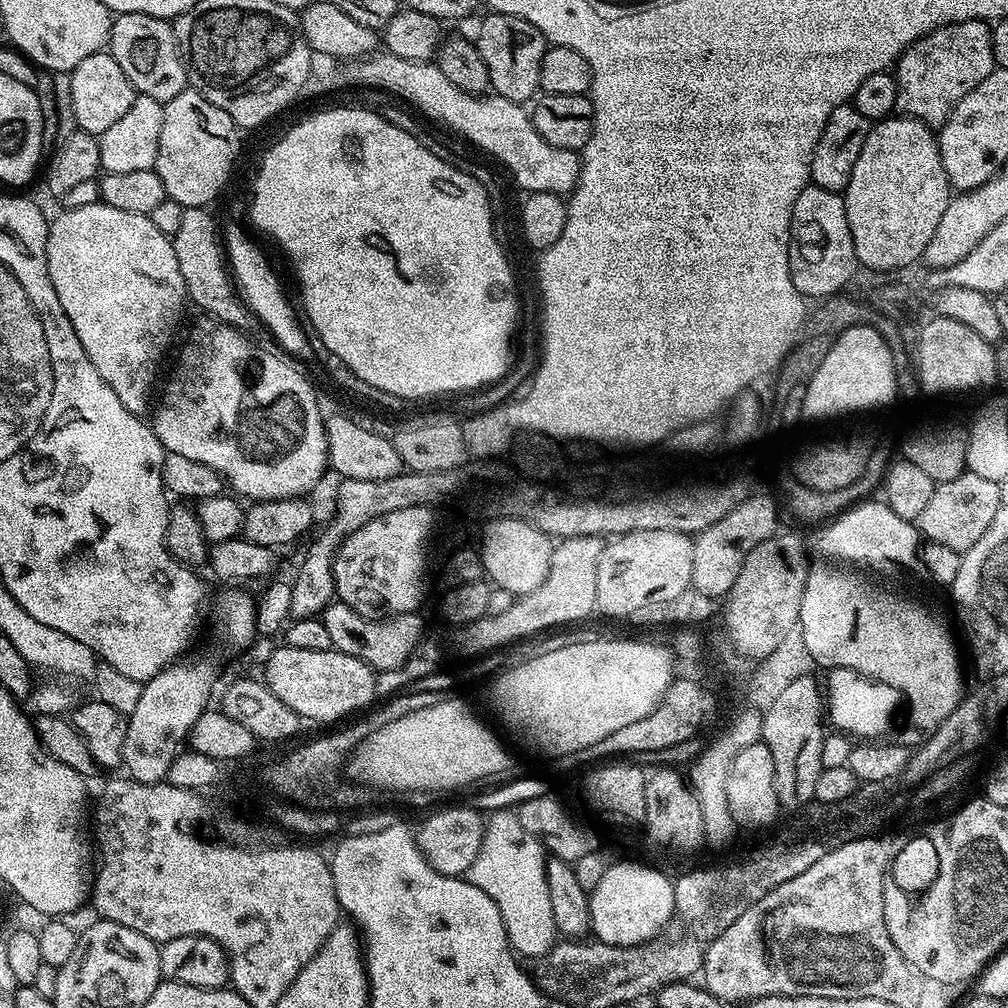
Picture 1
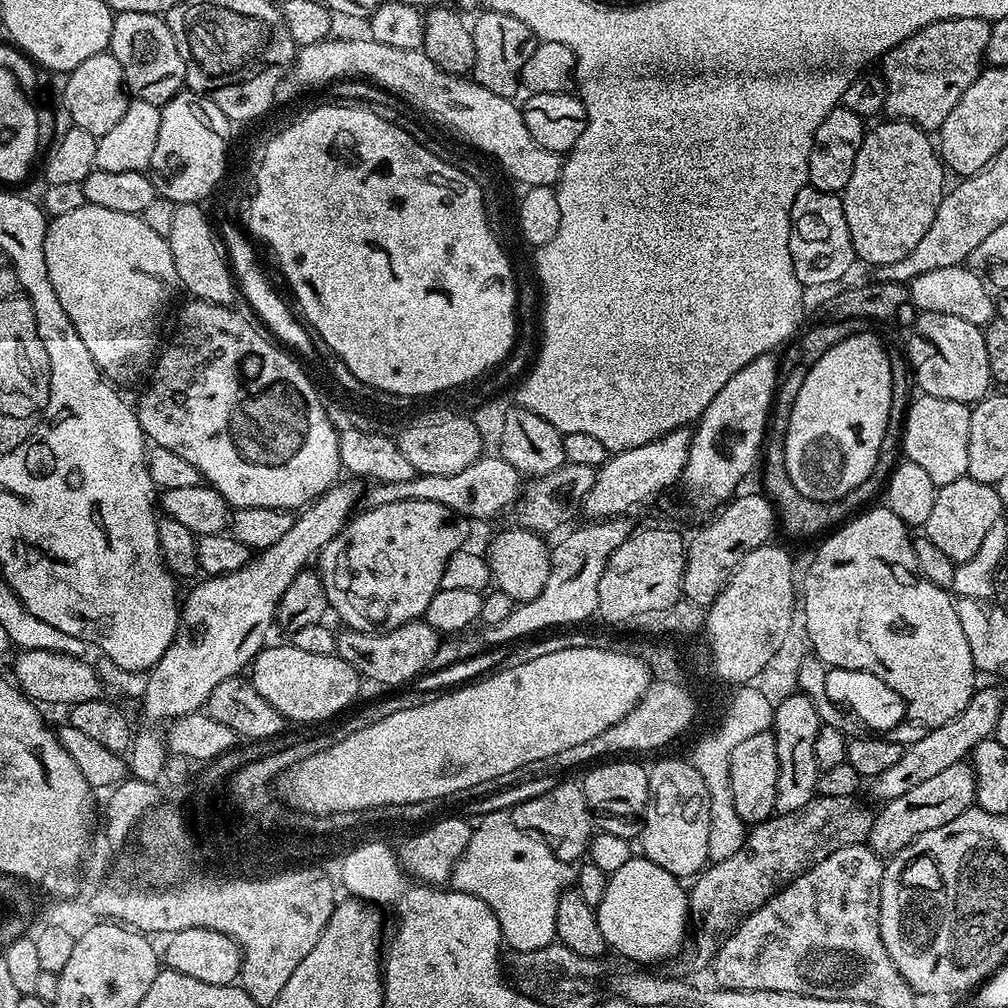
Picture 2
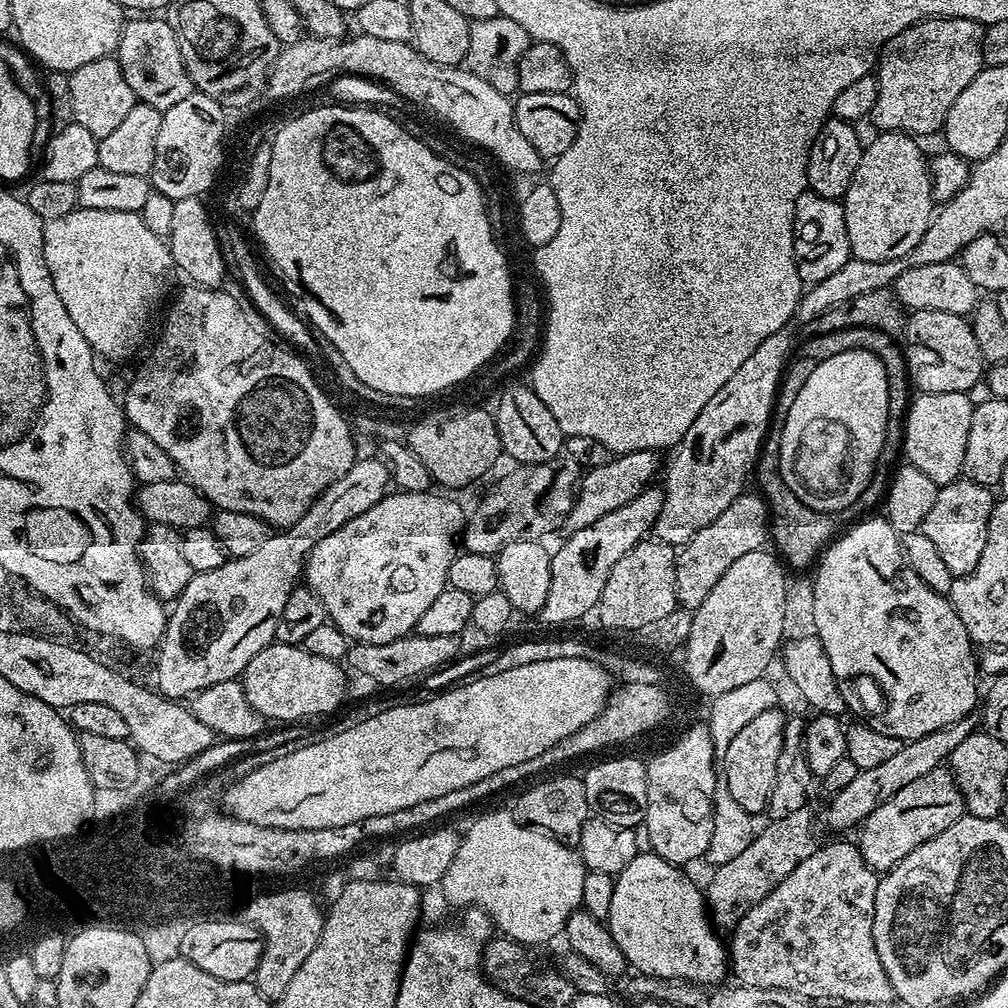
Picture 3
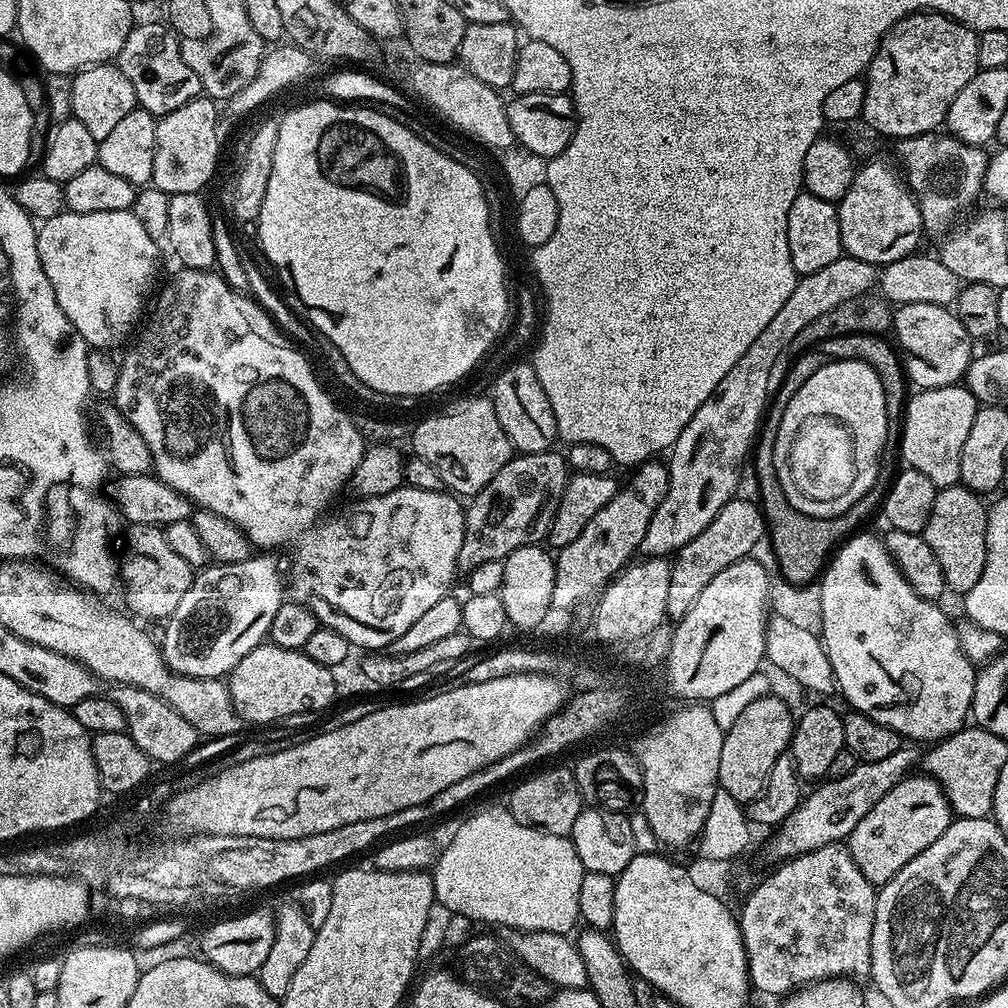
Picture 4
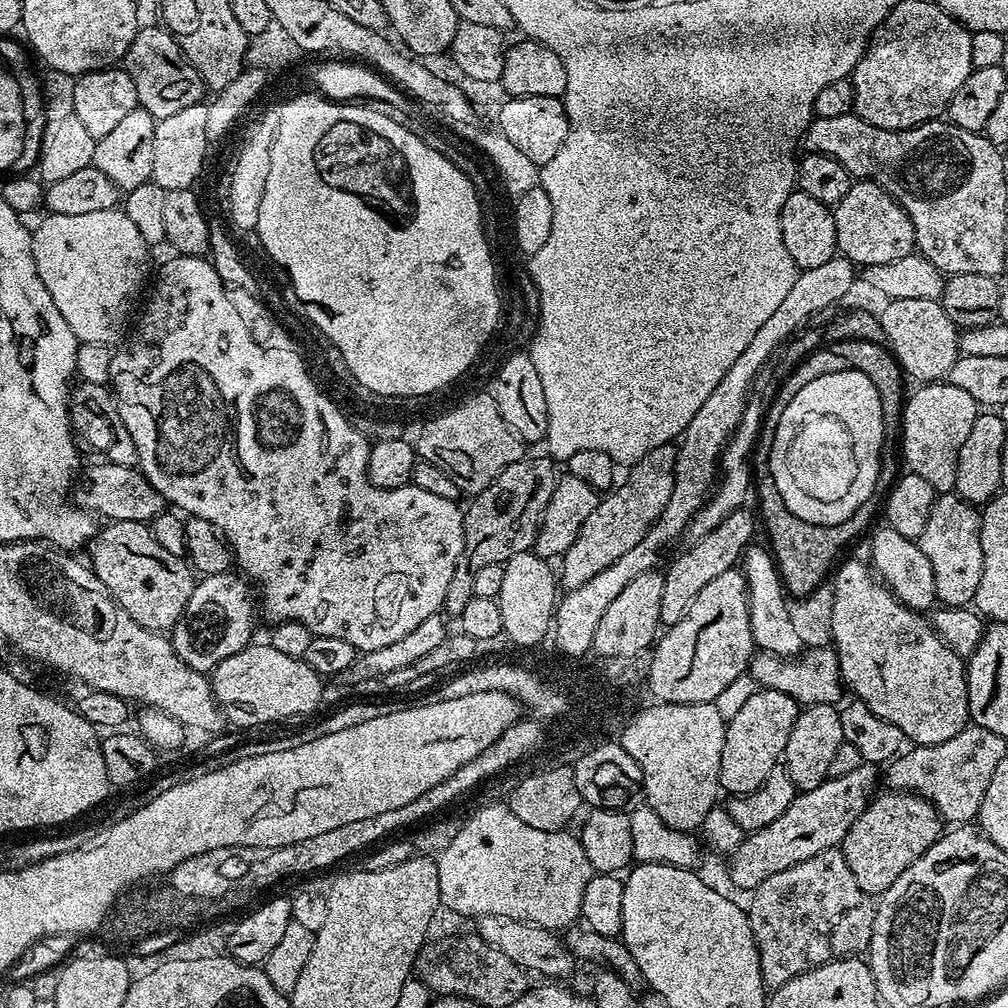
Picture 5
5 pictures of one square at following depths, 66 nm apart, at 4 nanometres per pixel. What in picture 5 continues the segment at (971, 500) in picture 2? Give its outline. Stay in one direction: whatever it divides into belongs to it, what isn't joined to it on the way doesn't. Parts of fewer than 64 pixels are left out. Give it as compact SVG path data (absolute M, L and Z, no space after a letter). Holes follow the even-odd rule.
M955 494L937 495L930 510L930 518L926 518L926 530L922 530L918 543L934 570L937 601L949 608L969 607L976 599L978 582L982 582L984 561L977 505L967 504L962 497Z

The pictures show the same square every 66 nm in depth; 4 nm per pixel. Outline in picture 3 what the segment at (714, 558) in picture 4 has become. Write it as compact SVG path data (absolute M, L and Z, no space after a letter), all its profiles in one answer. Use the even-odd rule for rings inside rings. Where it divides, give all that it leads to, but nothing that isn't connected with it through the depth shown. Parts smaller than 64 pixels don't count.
M745 494L734 498L734 502L730 502L730 506L710 522L710 526L702 526L702 530L698 530L698 534L694 534L694 538L677 551L674 570L677 605L689 610L702 606L702 602L706 602L706 594L714 590L718 578L730 570L730 565L746 554L761 551L769 536L768 505L763 496Z

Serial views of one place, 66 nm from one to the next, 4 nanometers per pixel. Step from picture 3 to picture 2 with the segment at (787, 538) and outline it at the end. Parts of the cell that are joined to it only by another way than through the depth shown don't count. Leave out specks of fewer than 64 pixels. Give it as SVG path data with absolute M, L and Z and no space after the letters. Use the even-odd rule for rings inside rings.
M780 404L780 412L770 413L770 423L776 428L776 436L766 436L766 443L762 449L762 468L764 464L764 488L762 487L762 492L772 501L772 506L776 509L779 527L785 528L796 540L808 540L811 536L823 537L829 530L851 520L857 510L865 507L863 504L867 500L872 500L878 496L882 488L881 478L884 478L885 466L893 466L898 460L894 451L885 450L883 462L876 464L875 474L866 478L866 482L862 482L862 486L858 486L850 494L846 494L843 500L831 504L818 502L814 498L806 498L802 494L798 494L798 490L794 490L794 482L790 482L790 478L786 474L784 435L788 429L788 424L784 420L784 404Z

